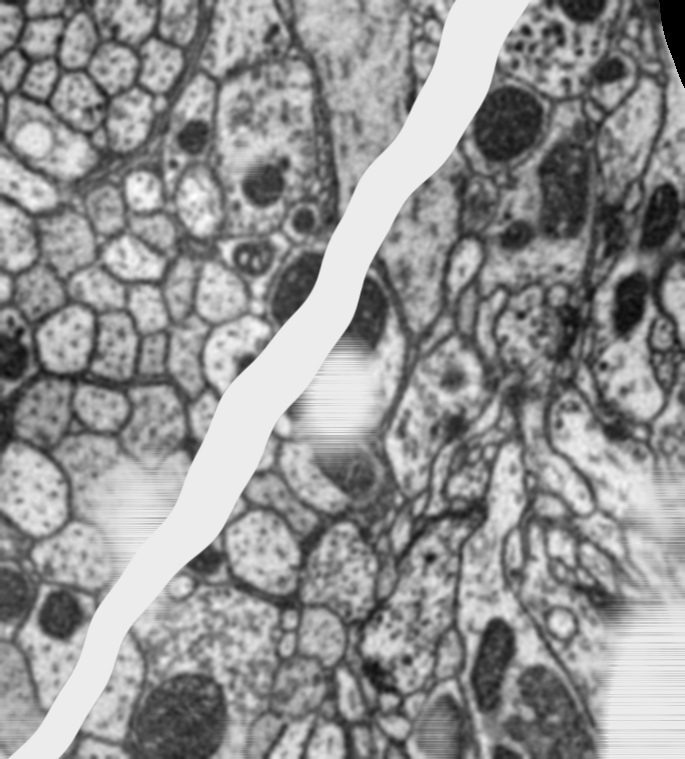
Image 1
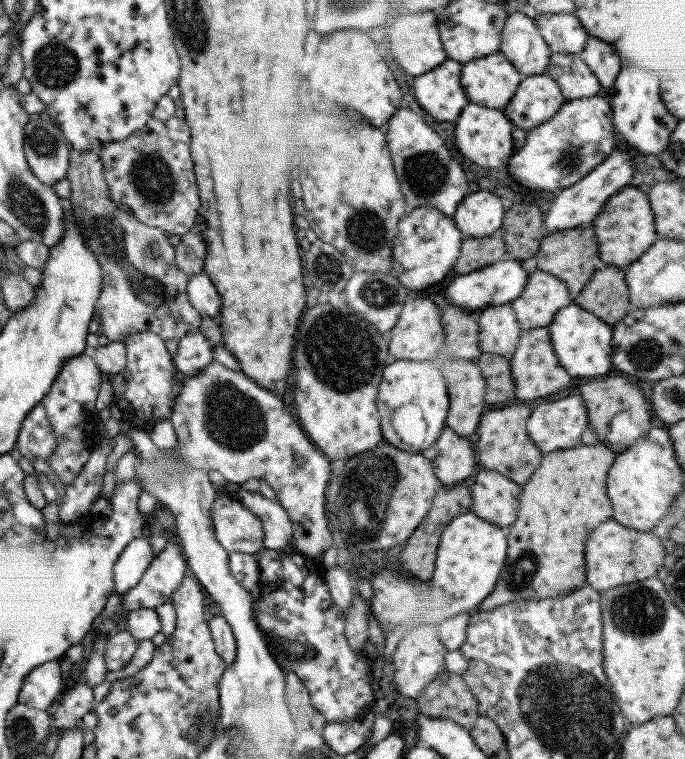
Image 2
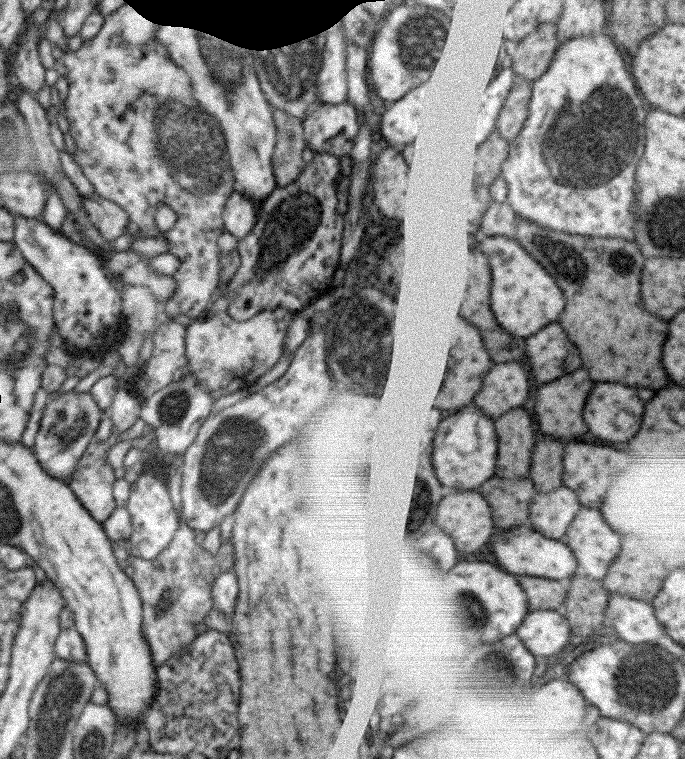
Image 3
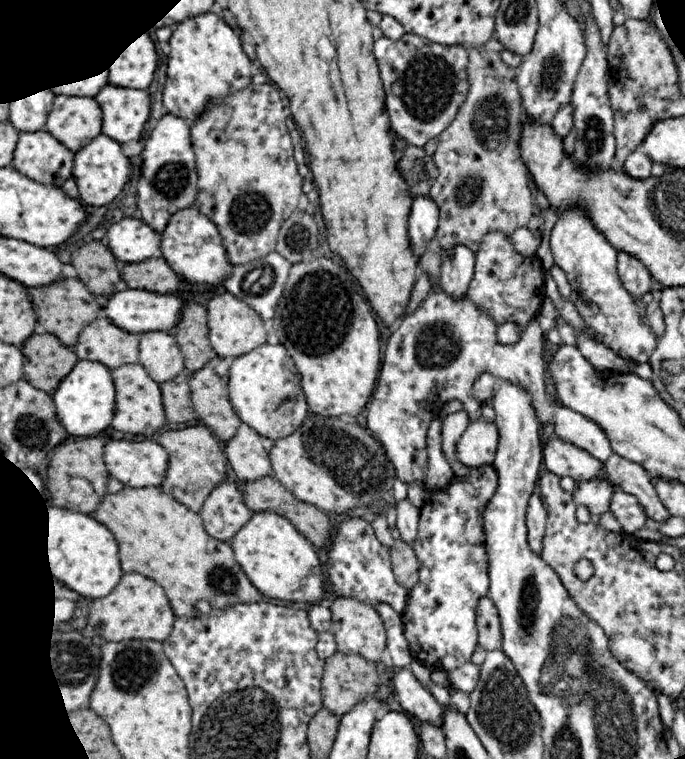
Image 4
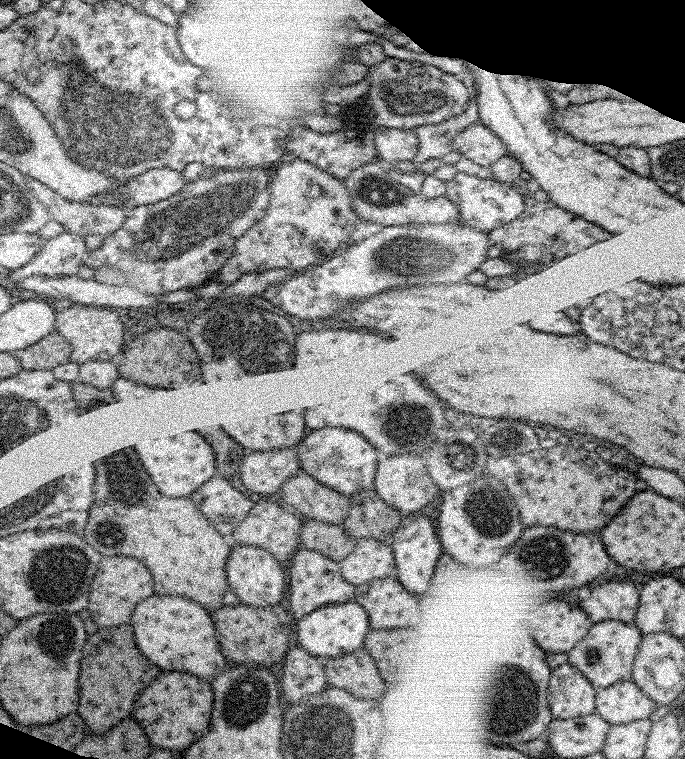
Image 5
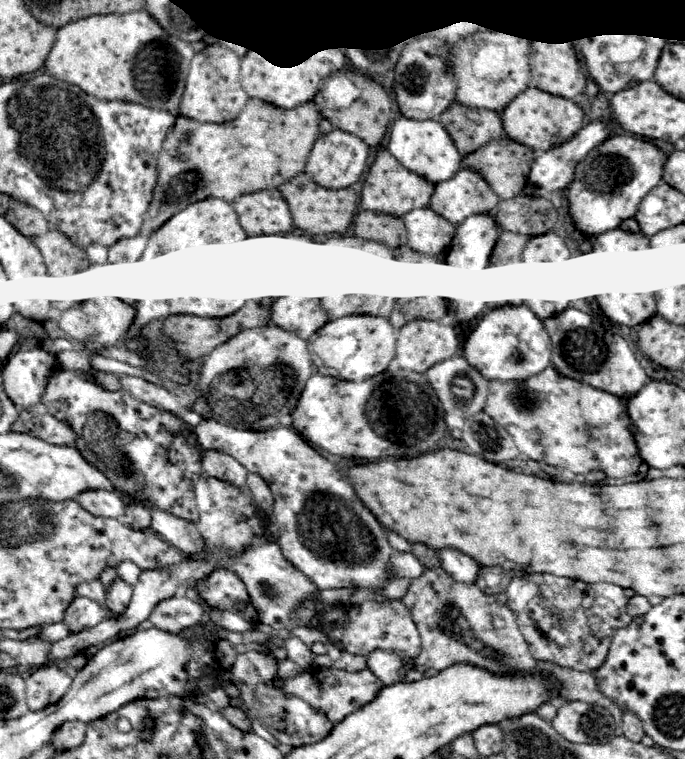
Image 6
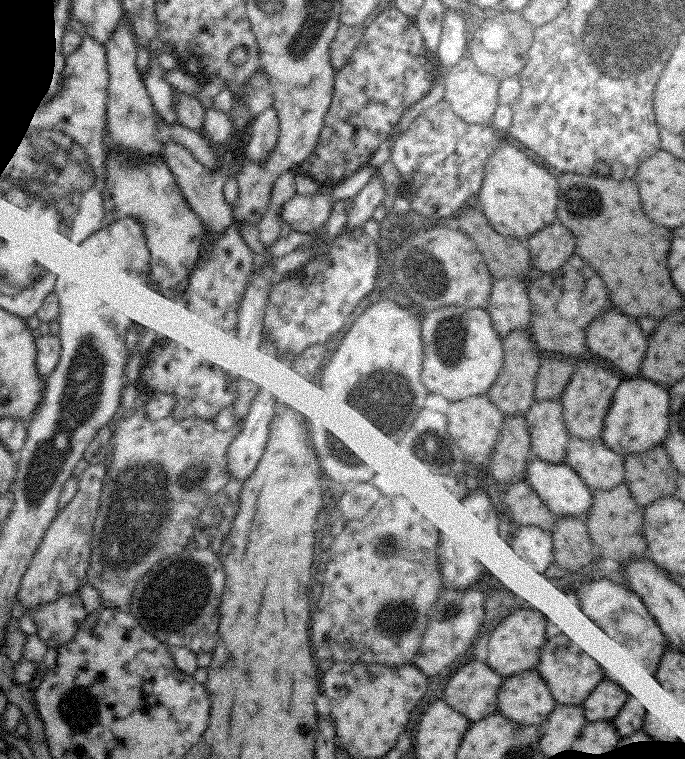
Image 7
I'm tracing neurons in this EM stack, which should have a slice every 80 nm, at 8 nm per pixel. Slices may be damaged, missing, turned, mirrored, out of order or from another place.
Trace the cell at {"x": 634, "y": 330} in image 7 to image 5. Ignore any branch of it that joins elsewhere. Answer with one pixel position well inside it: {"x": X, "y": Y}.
{"x": 254, "y": 574}

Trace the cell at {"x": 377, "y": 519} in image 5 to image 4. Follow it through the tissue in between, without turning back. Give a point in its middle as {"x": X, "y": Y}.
{"x": 192, "y": 333}

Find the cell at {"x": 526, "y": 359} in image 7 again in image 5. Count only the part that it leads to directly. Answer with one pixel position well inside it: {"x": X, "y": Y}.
{"x": 312, "y": 499}

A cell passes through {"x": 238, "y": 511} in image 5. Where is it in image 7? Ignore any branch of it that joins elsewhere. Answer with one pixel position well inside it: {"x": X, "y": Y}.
{"x": 550, "y": 248}

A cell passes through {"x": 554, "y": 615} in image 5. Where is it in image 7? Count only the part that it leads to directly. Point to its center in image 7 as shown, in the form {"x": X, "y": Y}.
{"x": 514, "y": 645}

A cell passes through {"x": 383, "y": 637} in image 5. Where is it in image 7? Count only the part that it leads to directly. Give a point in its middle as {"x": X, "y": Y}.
{"x": 615, "y": 525}

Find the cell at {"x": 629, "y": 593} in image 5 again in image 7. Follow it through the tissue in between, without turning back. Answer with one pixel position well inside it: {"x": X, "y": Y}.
{"x": 472, "y": 691}

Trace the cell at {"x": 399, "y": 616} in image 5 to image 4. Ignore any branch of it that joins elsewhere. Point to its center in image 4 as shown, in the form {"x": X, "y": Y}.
{"x": 101, "y": 340}

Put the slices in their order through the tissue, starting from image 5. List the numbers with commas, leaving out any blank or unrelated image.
5, 3, 6, 2, 4, 1, 7

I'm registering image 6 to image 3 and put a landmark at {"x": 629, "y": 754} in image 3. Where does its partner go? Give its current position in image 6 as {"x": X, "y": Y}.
{"x": 677, "y": 201}

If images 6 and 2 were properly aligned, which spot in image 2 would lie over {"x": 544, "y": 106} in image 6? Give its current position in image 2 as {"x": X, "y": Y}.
{"x": 633, "y": 225}

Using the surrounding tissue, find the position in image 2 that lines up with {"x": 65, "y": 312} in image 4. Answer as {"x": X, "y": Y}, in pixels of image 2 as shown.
{"x": 573, "y": 254}

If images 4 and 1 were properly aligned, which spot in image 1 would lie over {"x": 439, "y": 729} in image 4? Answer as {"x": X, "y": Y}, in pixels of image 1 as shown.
{"x": 375, "y": 745}

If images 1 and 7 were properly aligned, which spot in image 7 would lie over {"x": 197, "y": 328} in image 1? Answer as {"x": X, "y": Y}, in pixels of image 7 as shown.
{"x": 497, "y": 394}

